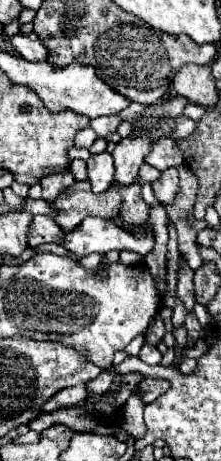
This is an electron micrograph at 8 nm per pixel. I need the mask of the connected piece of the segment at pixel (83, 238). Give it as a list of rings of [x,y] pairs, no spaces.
[[[86,217],[74,231],[66,233],[62,243],[68,251],[74,251],[78,257],[86,257],[90,253],[106,255],[108,251],[134,251],[146,255],[155,245],[154,239],[136,239],[114,221]]]

